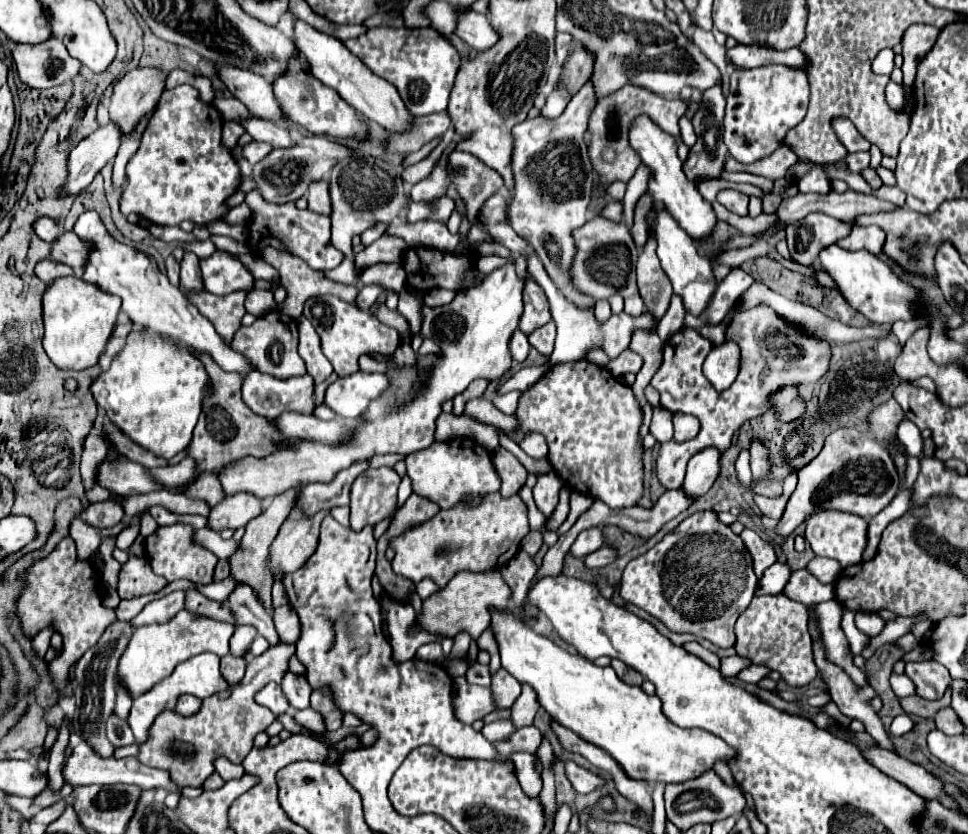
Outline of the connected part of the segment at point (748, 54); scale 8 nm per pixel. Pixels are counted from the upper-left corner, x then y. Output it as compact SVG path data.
M760 43L738 45L734 49L728 49L726 55L728 55L730 63L734 63L736 67L742 67L742 69L768 64L785 64L798 68L808 65L808 60L804 59L802 53L798 53L796 49L780 51L770 45L760 45Z

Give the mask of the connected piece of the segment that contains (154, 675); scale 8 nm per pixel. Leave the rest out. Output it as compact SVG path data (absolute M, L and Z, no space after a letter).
M180 611L164 625L146 625L134 631L126 651L122 653L118 661L116 671L116 683L122 685L132 699L146 693L154 683L160 679L166 679L174 667L194 655L200 655L204 651L216 653L218 657L224 657L228 653L228 639L232 635L232 623L216 621L208 617L198 617L188 611Z

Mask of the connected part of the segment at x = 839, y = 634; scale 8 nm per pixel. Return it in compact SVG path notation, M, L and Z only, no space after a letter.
M836 601L828 603L812 603L808 605L808 613L816 615L816 627L820 631L820 643L824 647L826 659L838 667L842 667L856 687L866 687L866 675L862 669L854 665L854 655L850 651L850 643L840 627L842 621L842 605Z

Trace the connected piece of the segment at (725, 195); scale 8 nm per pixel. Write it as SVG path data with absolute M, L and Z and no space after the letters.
M722 189L718 193L716 201L736 215L748 215L748 195L740 193L736 189Z

